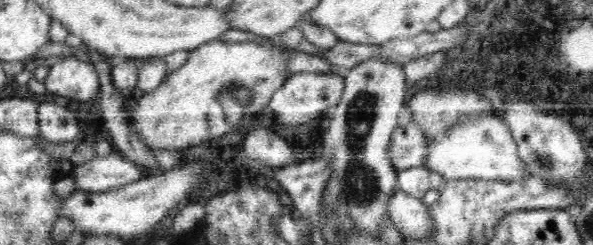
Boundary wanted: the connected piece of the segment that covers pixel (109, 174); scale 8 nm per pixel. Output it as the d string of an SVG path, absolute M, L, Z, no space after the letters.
M114 150L105 157L93 156L83 165L74 167L70 174L75 177L75 191L104 194L141 179L146 169Z

